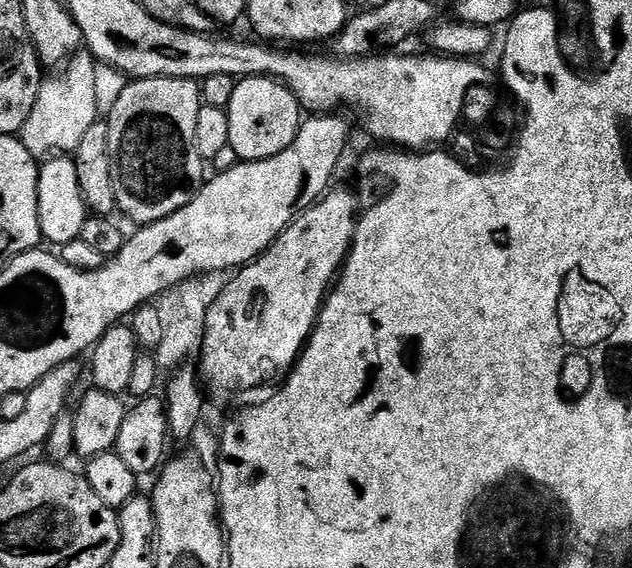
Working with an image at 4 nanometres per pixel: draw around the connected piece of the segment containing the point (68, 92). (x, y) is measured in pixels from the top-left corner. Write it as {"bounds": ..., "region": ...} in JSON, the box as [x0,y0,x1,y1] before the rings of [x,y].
{"bounds":[21,53,101,157],"region":[[[76,53],[62,70],[52,74],[52,79],[40,82],[33,113],[29,113],[29,121],[25,121],[21,132],[25,149],[39,157],[51,157],[56,153],[73,153],[81,145],[81,137],[101,115],[97,109],[96,66],[97,60],[90,53]]]}

